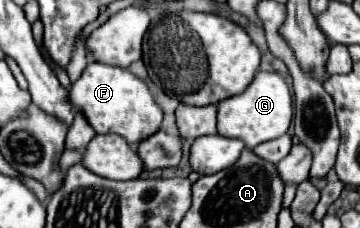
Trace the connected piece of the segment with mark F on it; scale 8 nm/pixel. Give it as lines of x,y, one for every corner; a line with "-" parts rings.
90,62
86,66
82,76
72,84
68,102
82,112
96,134
118,134
126,138
130,146
136,146
144,138
156,134
164,116
148,86
140,78
136,78
130,70
114,68
102,62

